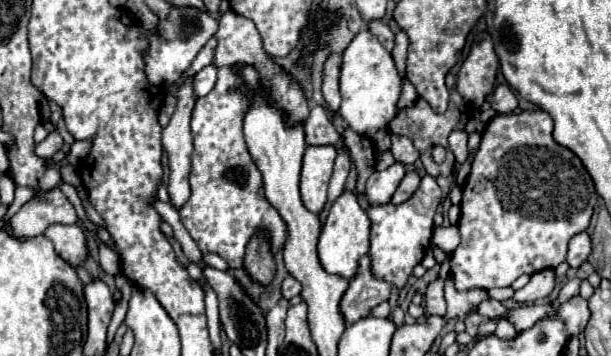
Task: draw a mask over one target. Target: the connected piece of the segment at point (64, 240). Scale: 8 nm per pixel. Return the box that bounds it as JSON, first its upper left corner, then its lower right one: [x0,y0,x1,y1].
[45,224,89,266]

